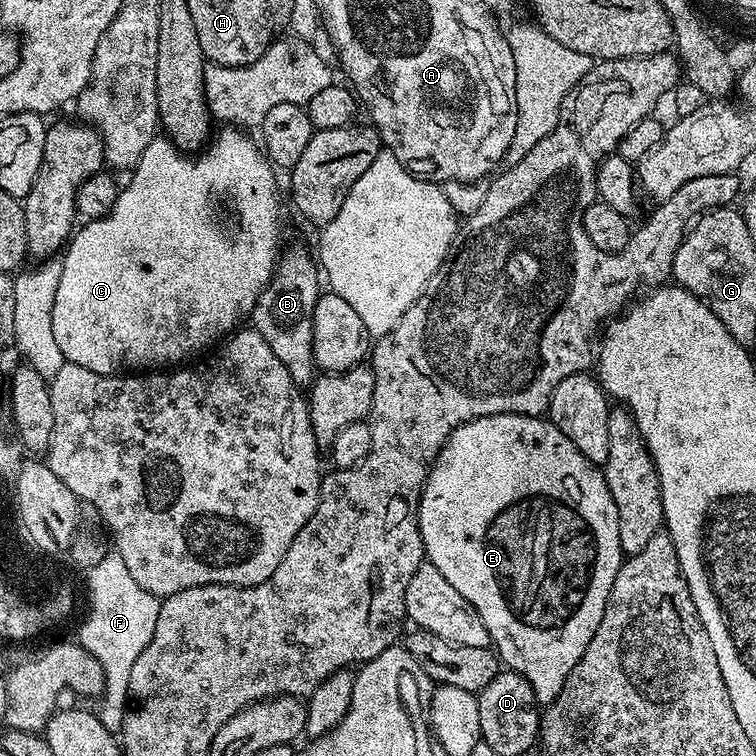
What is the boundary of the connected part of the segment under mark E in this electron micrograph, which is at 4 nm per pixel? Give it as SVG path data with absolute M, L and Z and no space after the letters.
M494 414L483 416L477 420L458 426L448 435L448 440L442 450L436 455L436 462L428 469L428 477L420 495L420 509L416 511L418 526L424 543L424 554L427 563L438 566L442 578L466 598L466 602L482 618L482 626L492 639L491 647L500 657L505 669L516 672L530 682L536 695L537 705L547 706L554 702L564 685L564 679L578 666L582 654L586 654L586 646L590 646L590 638L594 638L594 630L602 622L602 614L606 610L606 602L610 598L610 590L618 578L618 570L625 559L618 534L618 506L614 506L614 498L610 494L610 486L606 486L603 471L597 465L591 464L554 426L552 421L544 416L523 416L522 414Z

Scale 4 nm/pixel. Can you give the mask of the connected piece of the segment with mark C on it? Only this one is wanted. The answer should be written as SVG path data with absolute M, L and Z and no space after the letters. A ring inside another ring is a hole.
M226 126L222 129L224 130L219 129L196 155L180 151L167 138L152 140L150 146L142 150L142 158L136 167L131 169L129 176L132 177L129 178L128 185L125 183L121 187L110 214L106 214L100 220L87 221L83 225L85 228L81 227L69 239L62 256L62 282L58 282L58 294L54 294L54 338L67 363L86 366L86 370L94 370L94 374L107 376L115 376L125 370L168 370L188 362L195 352L202 351L211 340L219 341L227 337L230 330L239 325L236 323L251 313L262 290L272 281L276 262L280 259L284 208L280 205L280 188L276 185L277 171L264 155L263 149L257 143L255 145L246 136L248 134L237 127ZM220 196L232 200L232 212L236 215L236 221L229 228L220 221Z

